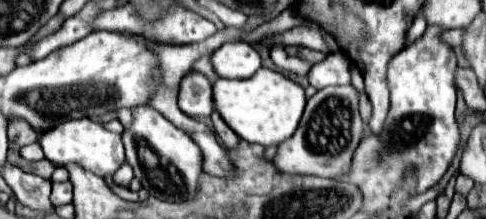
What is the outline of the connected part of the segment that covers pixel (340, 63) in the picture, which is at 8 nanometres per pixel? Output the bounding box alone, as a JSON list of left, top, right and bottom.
[308,53,350,89]

